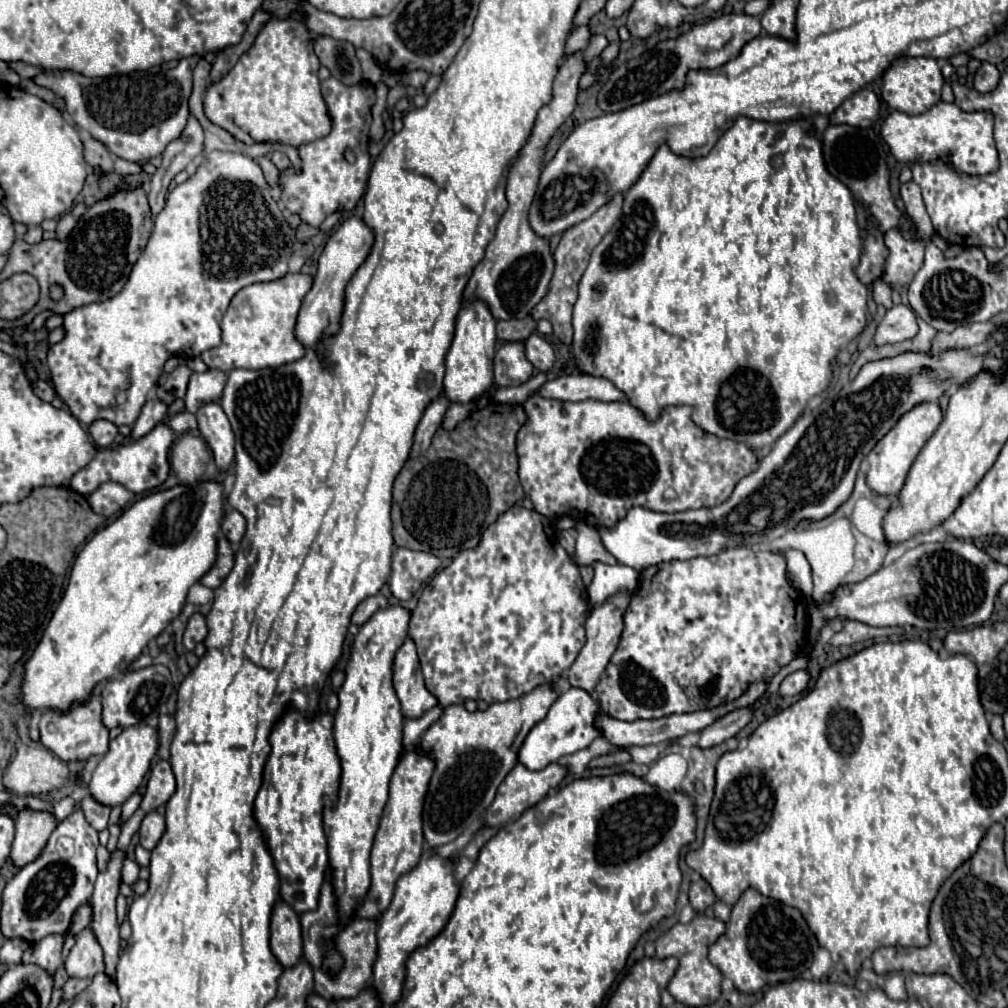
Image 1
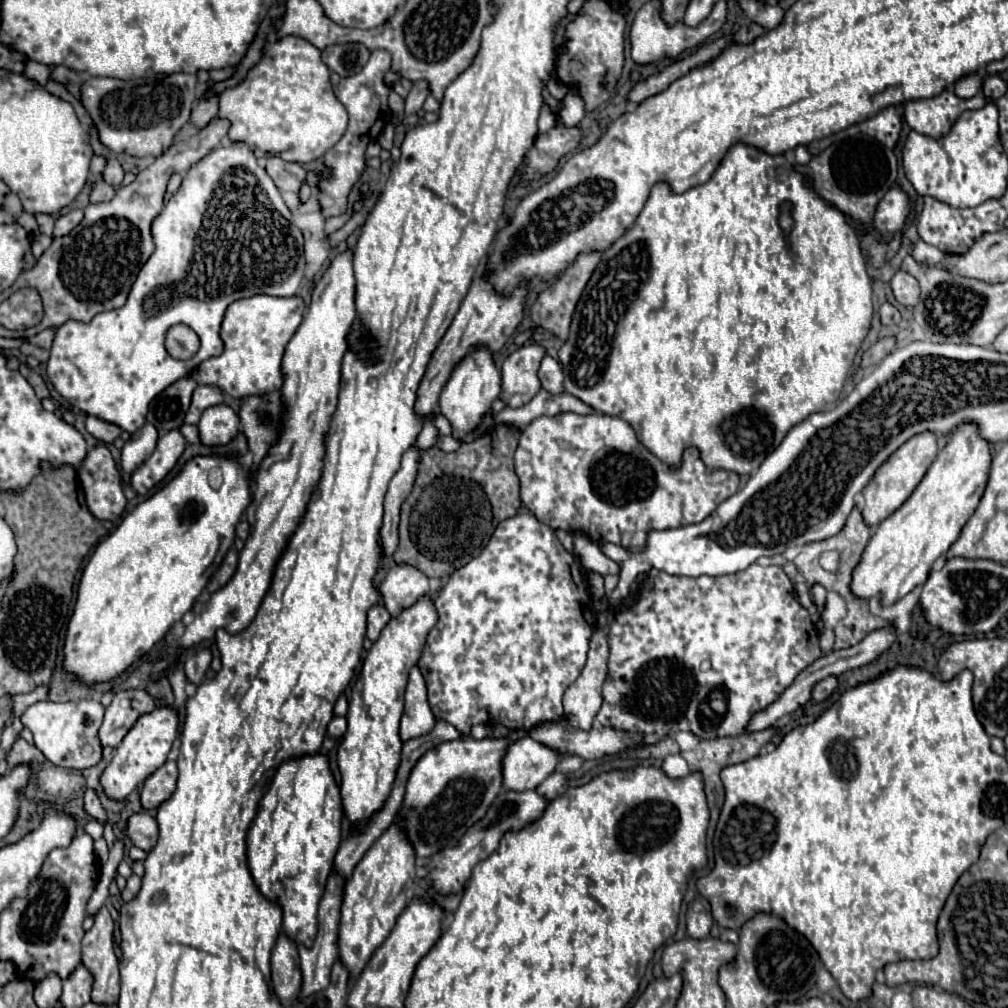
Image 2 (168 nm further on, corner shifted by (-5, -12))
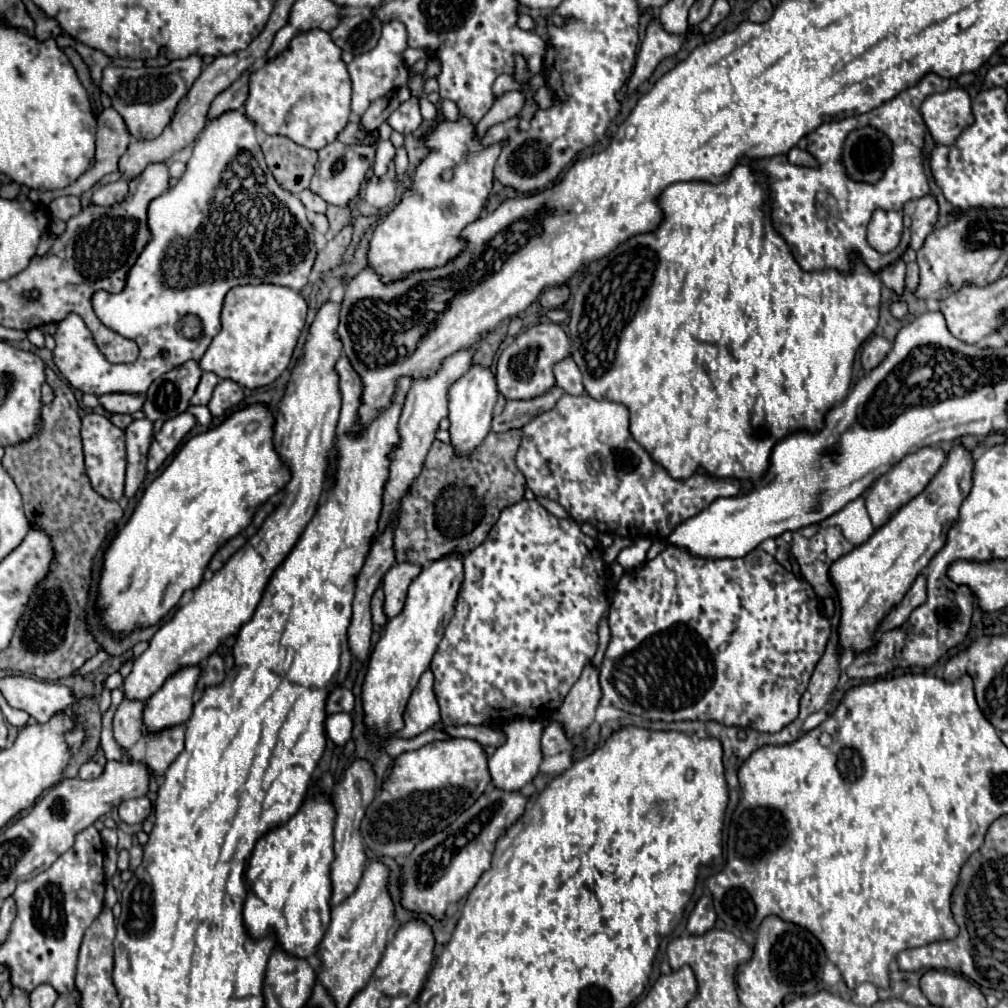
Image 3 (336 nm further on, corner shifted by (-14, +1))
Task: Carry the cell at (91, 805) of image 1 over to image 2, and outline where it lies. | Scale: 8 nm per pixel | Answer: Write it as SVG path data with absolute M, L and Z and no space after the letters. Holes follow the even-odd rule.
M87 788L87 790L85 790L85 810L87 810L93 818L97 818L99 822L105 822L105 820L107 820L107 814L105 814L105 810L103 810L99 798L97 798L97 792L95 792L93 788Z

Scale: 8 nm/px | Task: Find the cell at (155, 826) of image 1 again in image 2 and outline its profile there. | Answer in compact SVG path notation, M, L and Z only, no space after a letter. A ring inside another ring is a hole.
M147 812L133 814L133 816L129 816L129 820L127 820L127 836L129 836L129 840L131 840L135 846L143 848L145 852L149 852L149 850L155 846L155 842L157 842L157 832L159 832L157 822L155 822L155 818L149 816Z

